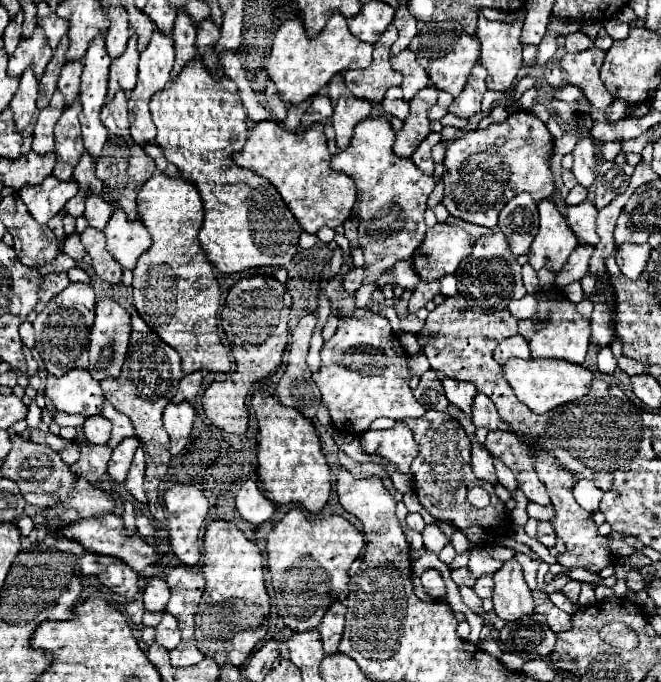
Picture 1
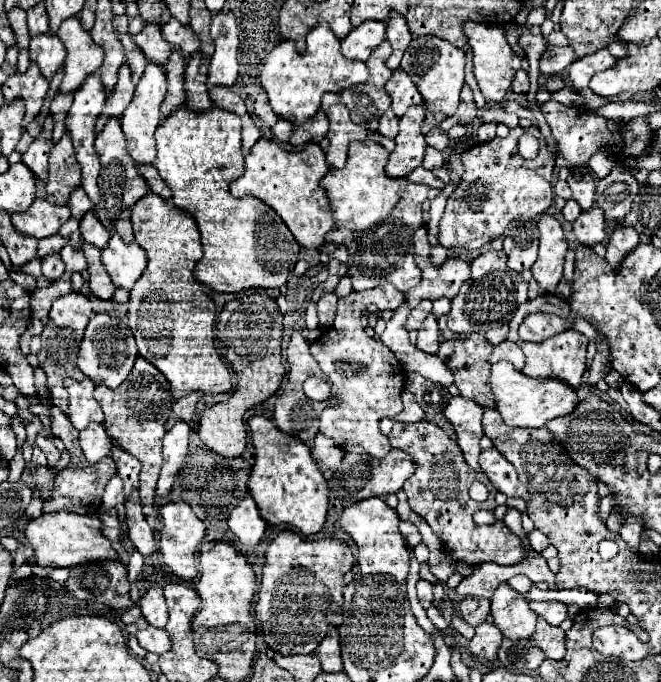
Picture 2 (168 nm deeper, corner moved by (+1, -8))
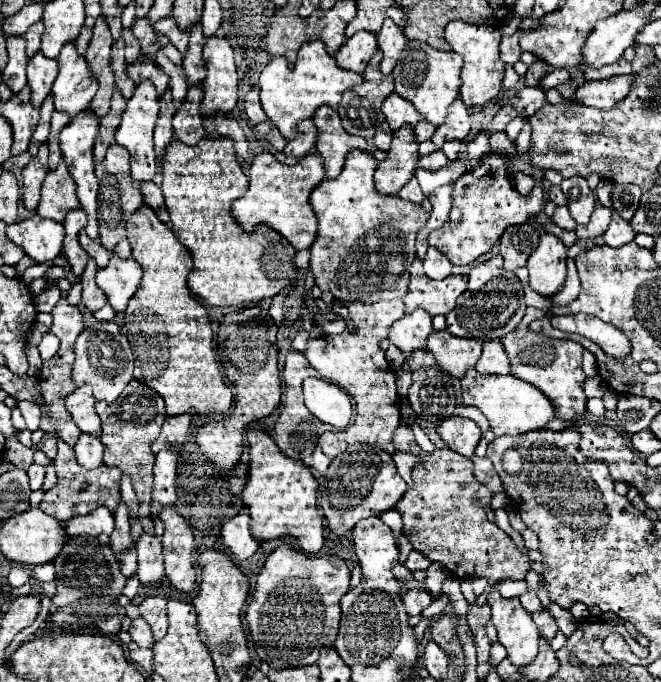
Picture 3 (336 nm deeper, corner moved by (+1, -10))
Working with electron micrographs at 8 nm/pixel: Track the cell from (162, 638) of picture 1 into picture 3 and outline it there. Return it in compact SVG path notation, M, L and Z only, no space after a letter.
M143 617L133 619L131 627L129 627L129 635L131 639L139 645L139 647L153 647L153 635L149 631L149 625L145 623Z

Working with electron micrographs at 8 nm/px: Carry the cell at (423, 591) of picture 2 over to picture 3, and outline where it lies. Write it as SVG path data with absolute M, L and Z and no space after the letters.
M419 587L405 589L401 597L403 597L403 603L405 603L405 611L407 611L407 615L411 615L411 617L419 615L419 613L421 613L425 607L429 607L431 601L433 601L433 597L431 597L427 591L419 589Z

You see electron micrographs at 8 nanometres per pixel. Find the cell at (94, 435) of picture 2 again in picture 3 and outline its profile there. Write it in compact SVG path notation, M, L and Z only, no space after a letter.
M81 435L73 449L77 453L79 465L83 465L85 469L95 469L95 467L103 465L103 445L97 437Z

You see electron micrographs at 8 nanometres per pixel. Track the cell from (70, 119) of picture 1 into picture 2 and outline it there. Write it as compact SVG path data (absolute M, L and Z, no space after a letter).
M65 131L61 141L55 143L49 153L47 199L51 203L67 203L71 191L79 183L81 183L81 165L75 159L75 147L71 135Z

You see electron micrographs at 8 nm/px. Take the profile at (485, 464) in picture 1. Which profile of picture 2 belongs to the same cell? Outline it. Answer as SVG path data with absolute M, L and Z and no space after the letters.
M457 395L457 397L451 397L443 415L455 427L457 443L463 451L463 457L465 457L467 465L473 471L481 471L481 465L479 465L479 453L481 453L479 439L483 437L483 429L481 429L483 409L481 409L481 405Z

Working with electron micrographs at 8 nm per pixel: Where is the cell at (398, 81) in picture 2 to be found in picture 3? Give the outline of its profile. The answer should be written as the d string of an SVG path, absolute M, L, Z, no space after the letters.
M397 93L389 95L389 99L383 101L381 111L383 111L391 131L397 131L403 125L415 127L415 123L421 121L421 115L417 115L415 107L411 107L411 103L405 103L405 99L401 99Z

